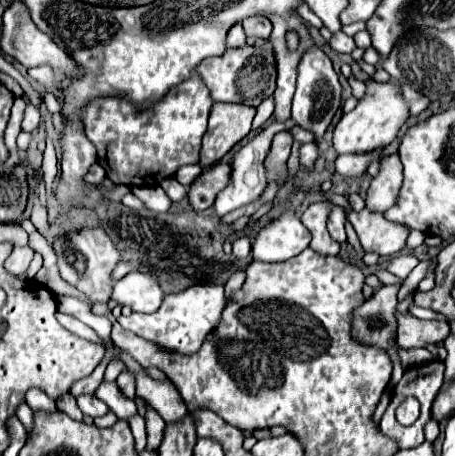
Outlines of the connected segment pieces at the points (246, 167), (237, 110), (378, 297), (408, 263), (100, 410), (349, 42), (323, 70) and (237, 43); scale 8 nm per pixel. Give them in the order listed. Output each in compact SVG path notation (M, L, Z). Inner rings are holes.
M287 120L283 124L277 124L275 122L275 124L271 124L271 126L263 129L261 134L255 136L249 144L245 144L243 148L237 150L237 154L233 158L233 164L231 164L233 166L231 182L229 182L229 186L225 190L219 192L219 196L217 196L215 204L213 204L215 216L225 216L227 212L233 212L233 210L237 210L241 206L247 206L247 204L255 202L265 192L265 188L267 188L267 168L263 164L265 162L265 154L269 150L269 144L272 143L273 136L283 130L289 130L291 126L293 126L293 120Z
M213 104L209 116L209 128L205 132L201 158L199 158L203 170L213 166L217 160L221 160L239 140L243 140L249 134L253 116L255 116L255 108L249 106Z
M381 286L363 306L355 310L353 336L365 344L375 344L387 350L393 332L397 330L395 304L399 286Z
M407 254L407 256L395 256L395 258L391 258L387 270L391 274L399 276L399 278L407 278L407 274L417 266L417 262L419 260L415 256L411 256L411 254Z
M81 394L77 398L77 404L79 404L81 412L85 416L91 416L91 418L99 418L99 416L105 416L109 412L109 406L105 406L105 402L101 402L99 398L95 398L91 394Z
M341 32L335 34L335 38L329 42L331 48L337 50L337 52L341 52L341 54L351 54L357 48L357 44L353 42L353 38L341 38L341 36L343 36Z
M321 48L317 50L309 50L309 54L305 54L301 58L299 64L299 78L297 78L297 92L293 96L293 120L299 128L309 130L315 134L315 142L319 142L327 130L327 126L331 124L335 112L341 108L341 84L339 84L339 76L333 70L331 60L325 56L325 52Z
M235 24L233 30L229 30L229 38L227 38L227 48L243 48L247 42L245 42L245 32L243 32L243 26L241 24Z

